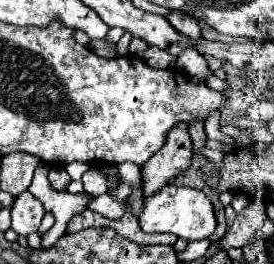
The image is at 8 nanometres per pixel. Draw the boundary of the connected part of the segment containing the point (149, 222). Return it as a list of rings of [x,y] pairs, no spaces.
[[[165,185],[157,193],[143,197],[143,211],[139,215],[139,225],[145,233],[173,233],[187,241],[207,239],[215,231],[215,213],[211,201],[203,191],[191,187]]]

